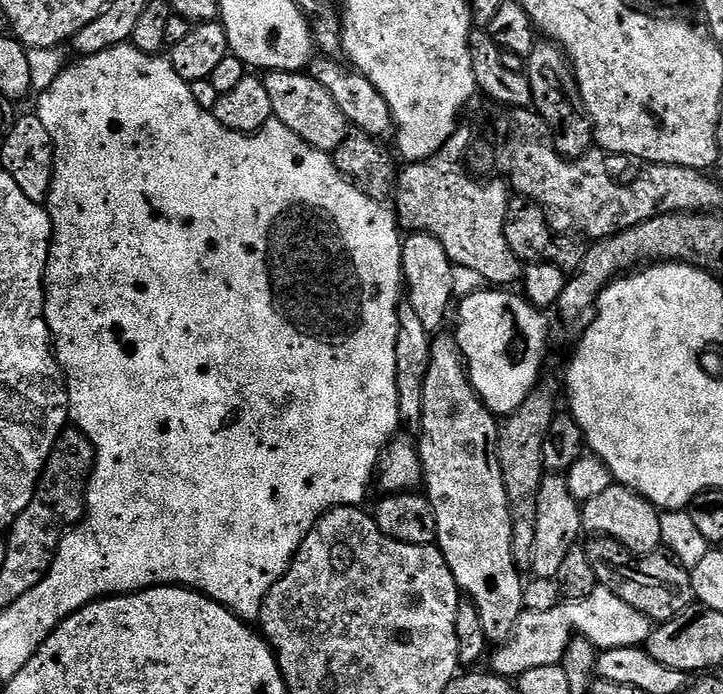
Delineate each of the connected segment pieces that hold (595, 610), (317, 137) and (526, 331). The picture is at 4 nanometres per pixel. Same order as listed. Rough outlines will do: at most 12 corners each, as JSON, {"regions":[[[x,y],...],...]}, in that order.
{"regions":[[[607,586],[525,611],[491,653],[518,678],[561,663],[575,636],[598,650],[647,645],[653,620]],[[307,71],[263,77],[272,115],[335,154],[350,122]],[[519,291],[459,301],[476,393],[507,418],[537,391],[547,315]]]}

